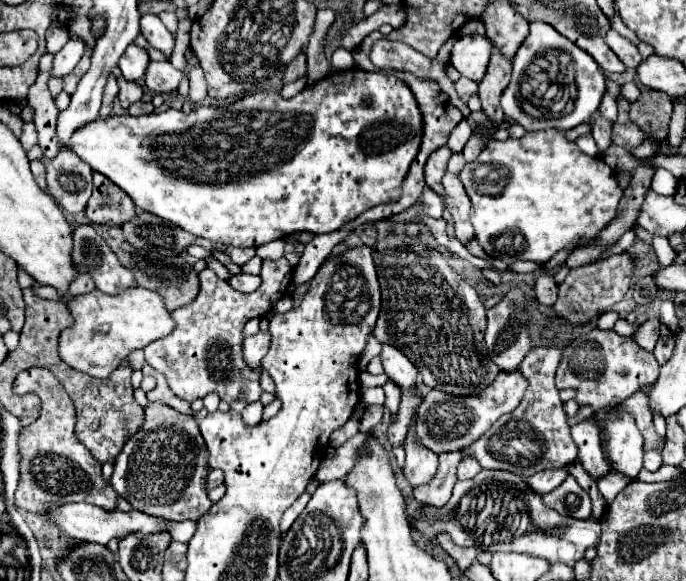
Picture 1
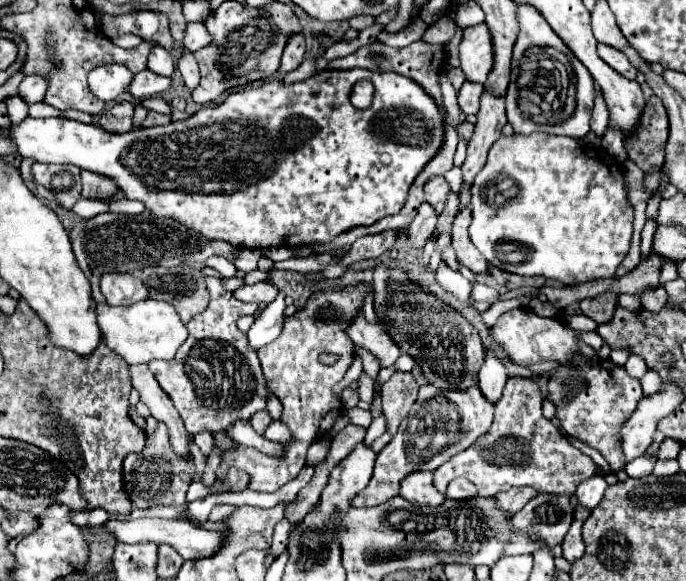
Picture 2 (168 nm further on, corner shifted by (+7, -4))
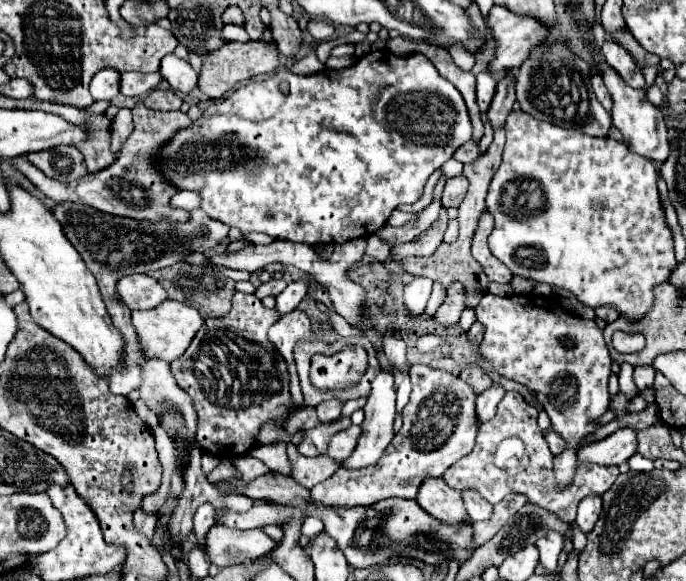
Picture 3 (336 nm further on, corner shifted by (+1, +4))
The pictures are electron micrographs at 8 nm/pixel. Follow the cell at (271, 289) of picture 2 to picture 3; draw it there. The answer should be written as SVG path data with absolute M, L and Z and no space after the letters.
M271 278L269 282L263 282L259 288L255 288L255 296L257 296L259 300L263 300L265 296L277 296L279 292L285 290L285 286L287 286L285 280L275 280L275 278Z

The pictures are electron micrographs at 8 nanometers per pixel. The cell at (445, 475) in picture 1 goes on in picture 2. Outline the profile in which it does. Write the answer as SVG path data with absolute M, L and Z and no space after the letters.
M509 378L501 400L495 404L495 418L489 432L433 472L435 488L445 494L447 484L455 476L465 476L477 486L483 498L493 498L515 486L531 486L539 494L573 496L585 478L597 476L597 464L571 446L569 440L543 418L541 404L543 398L539 386L533 380Z

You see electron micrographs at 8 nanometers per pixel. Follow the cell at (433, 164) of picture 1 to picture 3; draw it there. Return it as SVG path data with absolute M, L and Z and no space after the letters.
M457 176L457 178L449 178L445 184L445 192L443 192L443 206L459 206L459 202L463 200L463 194L467 192L467 178Z

